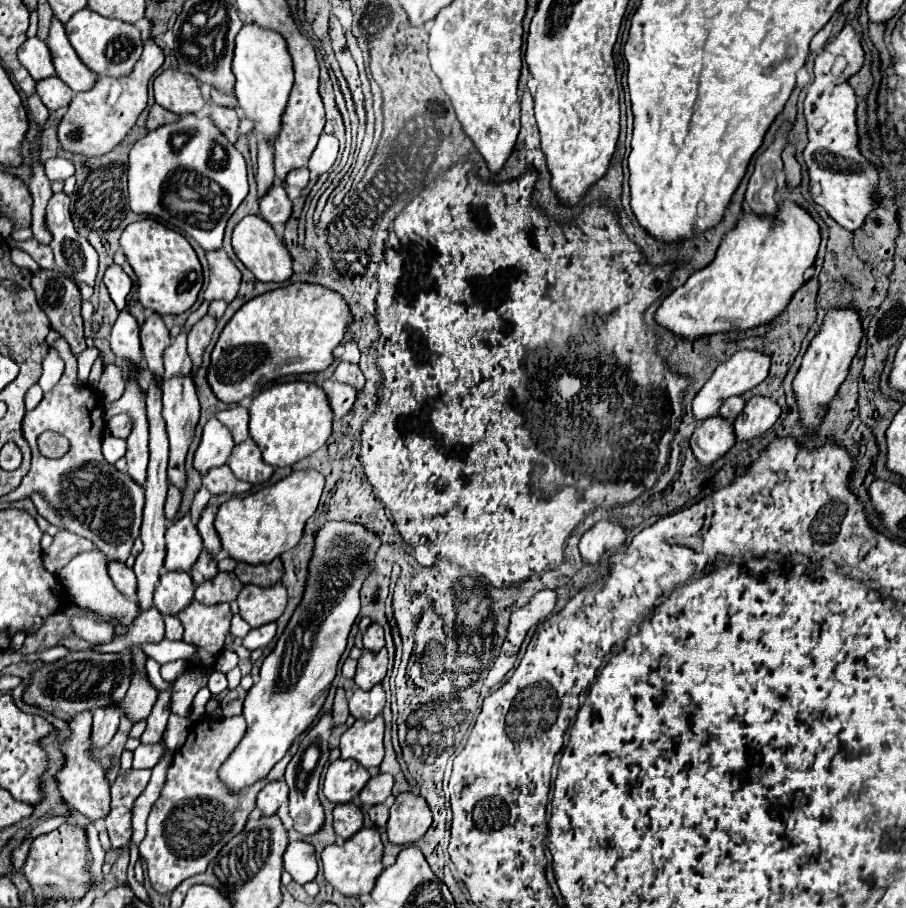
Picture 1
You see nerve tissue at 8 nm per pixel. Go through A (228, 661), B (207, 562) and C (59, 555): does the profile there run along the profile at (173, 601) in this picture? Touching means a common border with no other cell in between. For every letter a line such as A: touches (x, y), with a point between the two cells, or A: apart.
A: apart
B: touches (192, 578)
C: apart

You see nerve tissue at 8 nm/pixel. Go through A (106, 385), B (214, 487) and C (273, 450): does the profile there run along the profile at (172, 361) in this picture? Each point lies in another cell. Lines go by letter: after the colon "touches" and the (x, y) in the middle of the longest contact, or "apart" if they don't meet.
A: apart
B: apart
C: apart

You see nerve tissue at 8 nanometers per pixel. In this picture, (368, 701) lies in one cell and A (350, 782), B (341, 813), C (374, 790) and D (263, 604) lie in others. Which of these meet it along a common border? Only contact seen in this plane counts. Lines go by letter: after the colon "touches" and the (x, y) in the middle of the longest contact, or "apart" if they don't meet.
A: apart
B: apart
C: apart
D: apart

